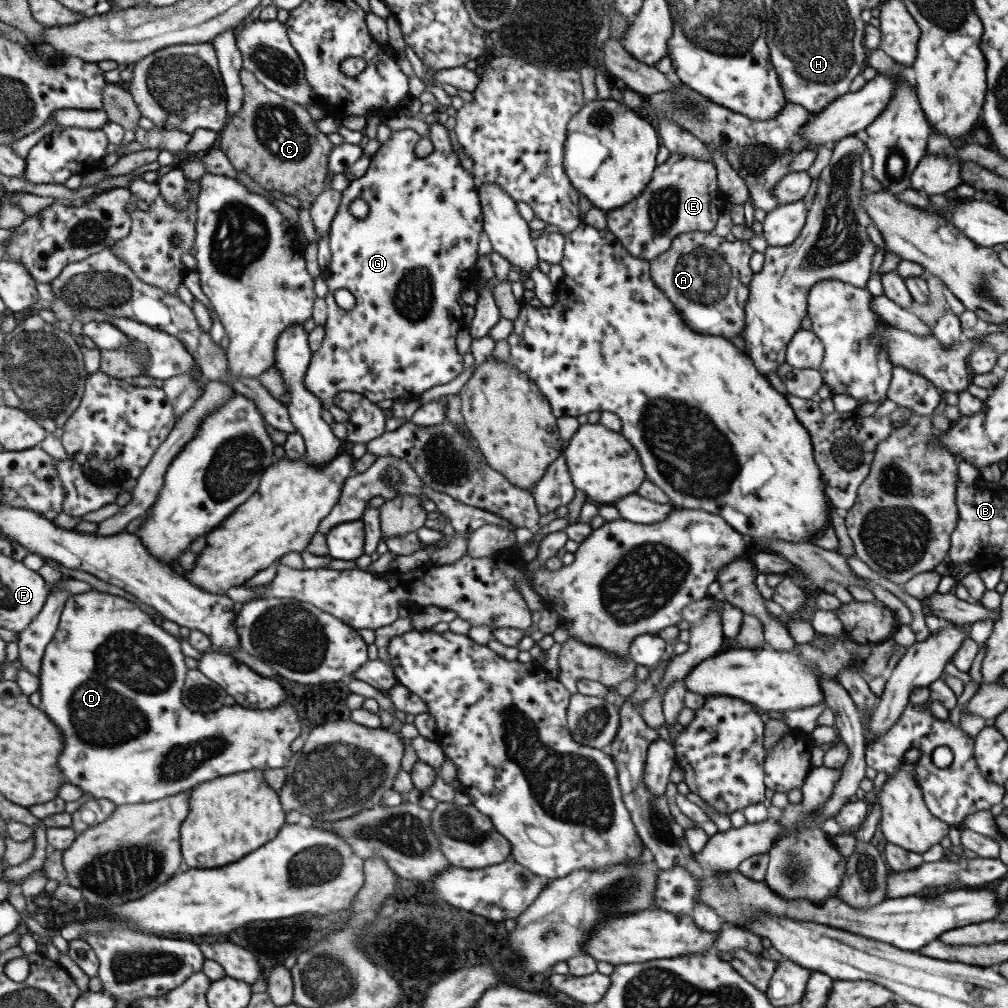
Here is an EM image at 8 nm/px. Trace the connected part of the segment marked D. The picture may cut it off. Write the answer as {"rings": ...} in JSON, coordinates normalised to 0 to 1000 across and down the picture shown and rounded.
{"rings":[[[94,584],[93,587],[81,587],[67,591],[63,605],[62,605],[58,626],[46,641],[39,668],[39,686],[40,691],[42,691],[40,704],[44,705],[46,710],[60,722],[60,726],[63,730],[63,742],[57,755],[61,770],[63,770],[69,778],[77,780],[82,788],[89,788],[92,793],[106,792],[116,801],[123,798],[153,796],[165,792],[165,790],[173,790],[173,788],[189,784],[198,777],[212,774],[214,771],[226,770],[234,766],[264,765],[284,761],[292,748],[288,745],[288,738],[298,730],[299,726],[296,706],[288,694],[267,704],[244,703],[236,698],[222,700],[212,708],[186,704],[182,700],[180,688],[187,665],[184,659],[184,649],[180,645],[182,636],[177,635],[175,631],[171,631],[154,618],[154,614],[138,604],[134,598],[117,590],[101,588]]]}

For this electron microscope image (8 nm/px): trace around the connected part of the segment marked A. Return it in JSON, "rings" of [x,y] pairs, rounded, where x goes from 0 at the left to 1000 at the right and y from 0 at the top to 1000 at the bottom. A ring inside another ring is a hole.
{"rings":[[[681,230],[669,235],[665,246],[645,259],[651,285],[663,294],[687,327],[699,332],[734,333],[739,321],[739,302],[749,271],[744,267],[748,246],[742,239],[723,240],[704,230]]]}

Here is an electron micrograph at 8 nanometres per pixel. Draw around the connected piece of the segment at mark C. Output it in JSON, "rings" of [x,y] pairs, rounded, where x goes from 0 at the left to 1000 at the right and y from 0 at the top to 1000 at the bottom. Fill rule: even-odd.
{"rings":[[[240,68],[237,73],[241,85],[240,107],[236,113],[225,117],[222,127],[217,132],[216,148],[227,161],[229,170],[248,175],[259,185],[275,194],[286,193],[308,202],[322,189],[322,177],[326,175],[326,156],[330,142],[318,131],[302,104],[284,99],[281,95],[266,89],[247,69]]]}

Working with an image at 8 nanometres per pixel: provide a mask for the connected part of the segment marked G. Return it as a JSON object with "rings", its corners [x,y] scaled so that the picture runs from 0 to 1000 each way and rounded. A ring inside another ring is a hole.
{"rings":[[[433,121],[427,124],[425,138],[431,144],[431,150],[422,157],[415,157],[412,153],[412,145],[417,141],[418,136],[410,128],[402,127],[399,129],[389,130],[387,138],[377,144],[375,150],[368,155],[367,166],[359,177],[351,179],[345,187],[338,192],[338,200],[328,221],[326,245],[329,251],[327,262],[320,270],[321,277],[325,283],[325,293],[322,296],[324,302],[325,315],[320,322],[322,334],[317,345],[309,351],[308,362],[304,366],[302,374],[302,383],[317,395],[319,405],[326,407],[334,420],[343,421],[346,417],[346,411],[333,403],[332,395],[336,389],[354,389],[365,395],[370,400],[379,397],[414,397],[422,387],[442,381],[450,377],[460,367],[460,355],[455,351],[452,345],[452,331],[460,323],[460,312],[458,303],[454,301],[458,289],[464,285],[472,285],[477,277],[476,270],[472,267],[472,256],[474,256],[474,236],[479,230],[479,213],[475,202],[472,179],[462,165],[462,161],[456,159],[451,153],[451,149],[446,141],[446,135],[439,123]],[[359,197],[367,205],[366,212],[363,216],[352,216],[347,210],[347,203],[351,198]],[[343,287],[353,295],[353,302],[348,308],[341,308],[333,302],[331,291],[334,288]]]}

